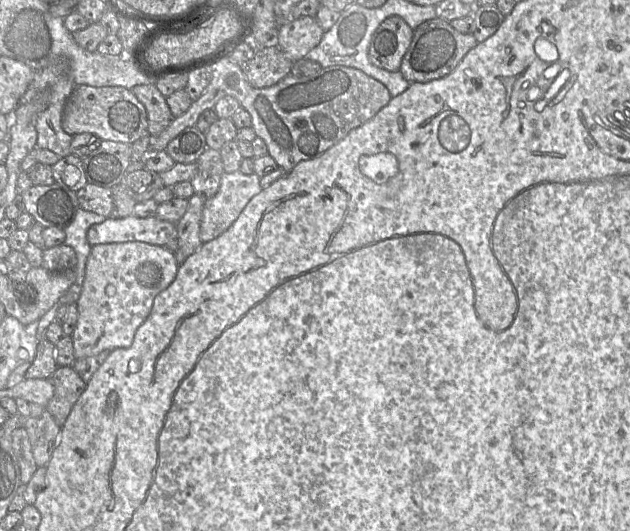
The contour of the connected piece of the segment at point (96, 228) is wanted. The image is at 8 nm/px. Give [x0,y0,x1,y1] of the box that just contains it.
[87,214,178,246]

